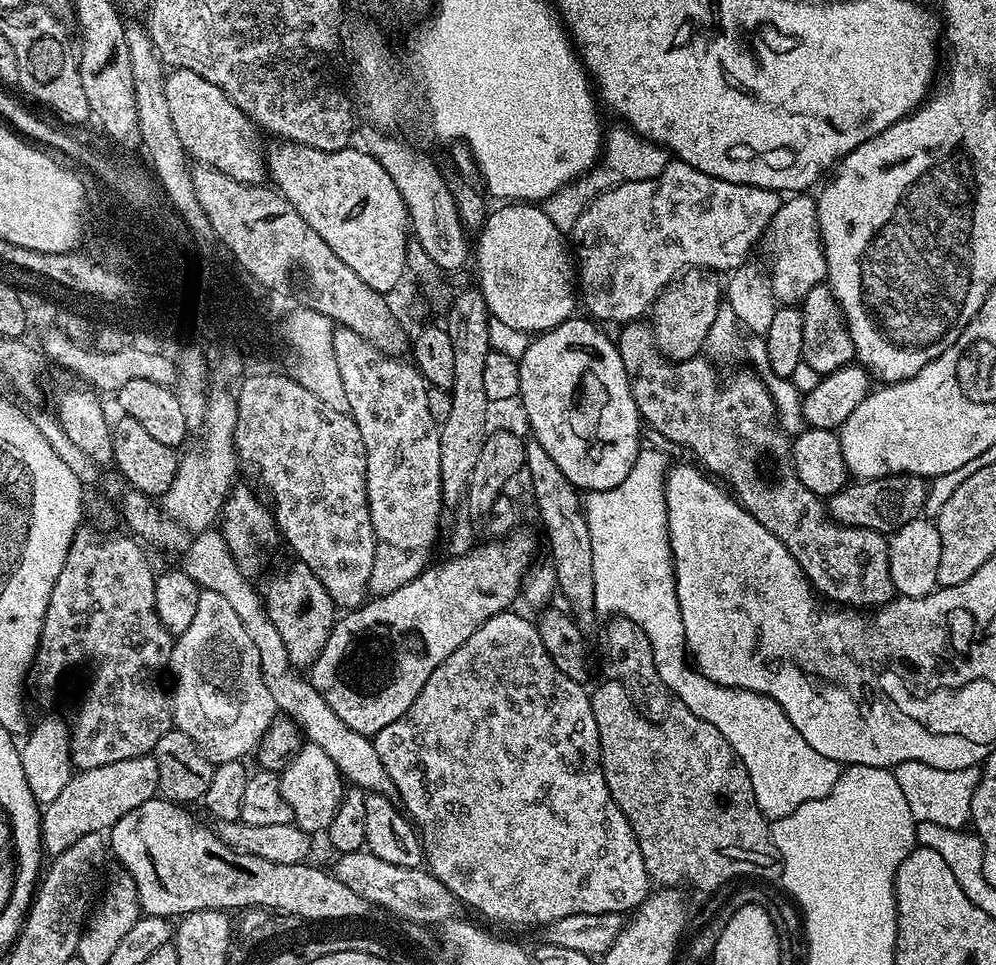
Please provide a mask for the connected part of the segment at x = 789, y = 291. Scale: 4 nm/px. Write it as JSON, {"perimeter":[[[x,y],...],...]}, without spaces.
{"perimeter":[[[792,194],[787,197],[781,203],[780,209],[778,210],[778,214],[774,214],[774,218],[768,224],[768,230],[766,233],[766,241],[768,240],[768,256],[772,259],[772,264],[770,263],[770,279],[772,282],[772,289],[774,290],[774,294],[776,295],[777,301],[781,305],[799,305],[801,301],[803,301],[804,296],[806,294],[810,294],[810,290],[815,284],[823,284],[825,283],[826,277],[828,275],[828,263],[826,262],[826,258],[824,257],[824,244],[820,240],[820,223],[818,222],[818,210],[816,209],[816,201],[817,197],[815,195],[808,196],[812,194]]]}

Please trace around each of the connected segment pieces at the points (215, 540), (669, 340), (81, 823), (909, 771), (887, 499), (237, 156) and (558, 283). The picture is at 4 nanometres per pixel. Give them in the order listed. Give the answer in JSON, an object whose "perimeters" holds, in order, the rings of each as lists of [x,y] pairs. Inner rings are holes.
{"perimeters":[[[[205,530],[195,533],[191,537],[188,549],[184,552],[182,570],[194,578],[205,592],[217,592],[230,602],[234,614],[242,618],[242,626],[246,626],[246,634],[250,634],[250,642],[258,646],[258,658],[262,666],[262,678],[270,690],[276,703],[277,713],[295,721],[298,728],[309,741],[322,750],[338,766],[345,781],[357,788],[363,788],[365,793],[393,791],[392,780],[386,774],[386,766],[382,766],[382,758],[374,750],[369,737],[358,734],[358,730],[350,730],[334,710],[322,698],[322,694],[313,686],[311,679],[302,677],[301,669],[290,662],[290,654],[286,654],[286,645],[283,644],[278,630],[274,630],[274,622],[270,622],[268,610],[265,607],[261,593],[244,577],[244,572],[237,560],[232,557],[232,551],[226,546],[223,535],[216,530]]],[[[689,268],[677,275],[650,309],[652,333],[662,355],[668,360],[689,360],[701,355],[721,303],[722,280],[711,268]]],[[[152,754],[126,758],[122,762],[114,762],[110,766],[98,766],[97,768],[85,768],[71,775],[66,786],[58,798],[54,798],[43,809],[40,818],[40,842],[45,853],[55,858],[62,854],[78,838],[86,838],[86,834],[95,832],[107,833],[122,818],[122,814],[130,814],[142,802],[153,799],[159,793],[158,762]]],[[[907,760],[896,765],[896,781],[910,805],[910,814],[917,822],[936,823],[946,828],[963,829],[972,818],[972,795],[980,781],[980,768],[938,770],[917,760]]],[[[894,474],[873,480],[849,482],[842,490],[827,497],[826,507],[829,516],[837,524],[893,534],[907,523],[921,519],[924,503],[929,494],[930,484],[925,477],[914,474]]],[[[194,70],[169,71],[164,85],[172,115],[176,117],[178,138],[193,161],[218,170],[243,184],[264,184],[266,144],[260,141],[261,129],[214,82],[206,82]]],[[[510,202],[498,207],[484,220],[474,244],[477,285],[493,319],[529,334],[547,332],[575,313],[576,266],[567,239],[539,205]]]]}

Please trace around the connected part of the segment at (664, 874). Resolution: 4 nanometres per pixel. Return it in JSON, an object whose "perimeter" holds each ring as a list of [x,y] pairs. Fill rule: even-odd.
{"perimeter":[[[608,678],[605,684],[600,684],[596,689],[591,689],[592,709],[594,710],[594,722],[598,722],[598,738],[600,739],[600,761],[604,777],[608,783],[610,794],[626,814],[626,822],[630,822],[634,838],[638,842],[638,850],[642,850],[642,862],[648,871],[649,881],[653,885],[666,888],[680,888],[689,884],[700,892],[712,892],[723,880],[732,880],[735,876],[765,876],[768,880],[775,881],[784,870],[784,864],[780,860],[778,846],[774,846],[769,821],[758,810],[758,806],[752,799],[754,786],[750,786],[750,774],[746,774],[746,766],[742,766],[742,758],[738,758],[735,748],[710,726],[710,722],[702,722],[698,714],[694,714],[688,707],[679,702],[673,703],[668,710],[668,717],[659,722],[653,722],[645,718],[642,713],[632,707],[630,694],[614,678]]]}

